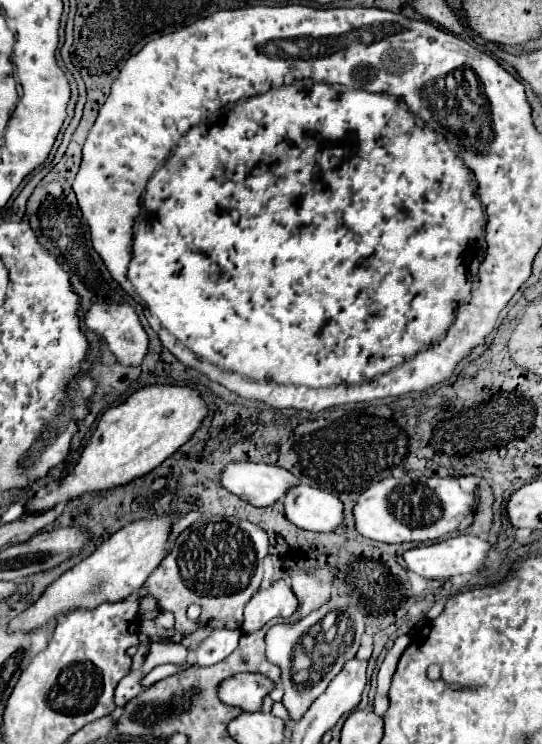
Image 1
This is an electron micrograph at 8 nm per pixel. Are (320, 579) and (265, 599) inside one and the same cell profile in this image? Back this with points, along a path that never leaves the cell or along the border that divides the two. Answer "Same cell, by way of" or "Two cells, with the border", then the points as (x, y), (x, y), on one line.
Two cells, with the border (285, 621), (293, 616), (294, 612), (298, 609), (298, 601), (296, 596), (294, 596), (294, 592), (292, 592), (290, 584)

